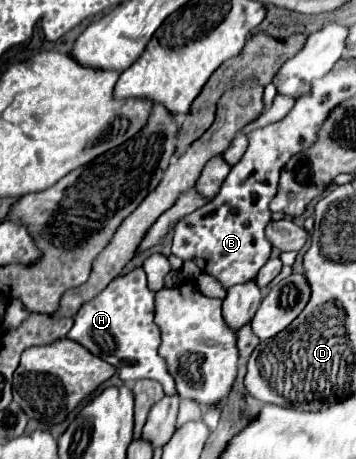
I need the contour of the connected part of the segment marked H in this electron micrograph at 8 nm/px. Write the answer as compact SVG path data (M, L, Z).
M141 268L115 278L99 296L85 302L75 314L75 324L67 338L85 346L91 354L113 364L123 382L153 378L161 382L165 394L177 394L175 380L167 372L165 360L159 356L159 328L153 322L155 316L155 292L147 288L147 278Z

